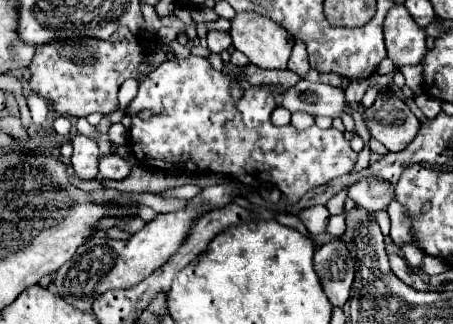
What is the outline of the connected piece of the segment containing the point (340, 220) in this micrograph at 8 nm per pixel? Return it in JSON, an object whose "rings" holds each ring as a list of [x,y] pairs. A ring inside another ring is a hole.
{"rings":[[[341,214],[339,216],[331,216],[325,232],[331,234],[331,236],[335,236],[335,238],[339,238],[343,234],[343,230],[345,230],[345,218]]]}

